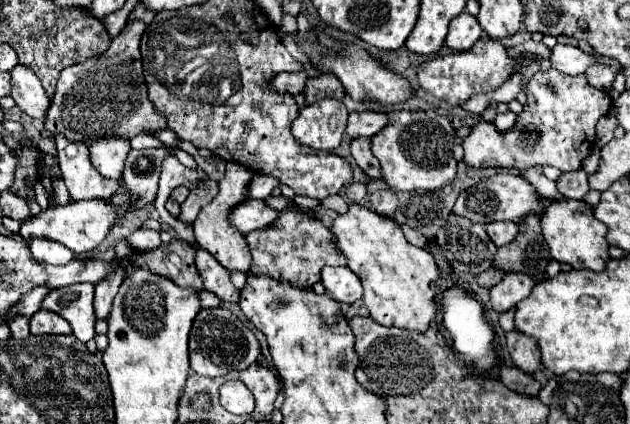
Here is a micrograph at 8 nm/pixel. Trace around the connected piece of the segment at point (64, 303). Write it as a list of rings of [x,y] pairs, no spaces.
[[[78,283],[68,285],[64,289],[52,289],[50,295],[42,301],[40,309],[48,309],[62,315],[72,325],[74,337],[80,339],[82,343],[88,343],[94,337],[96,325],[92,299],[94,299],[94,285]]]

